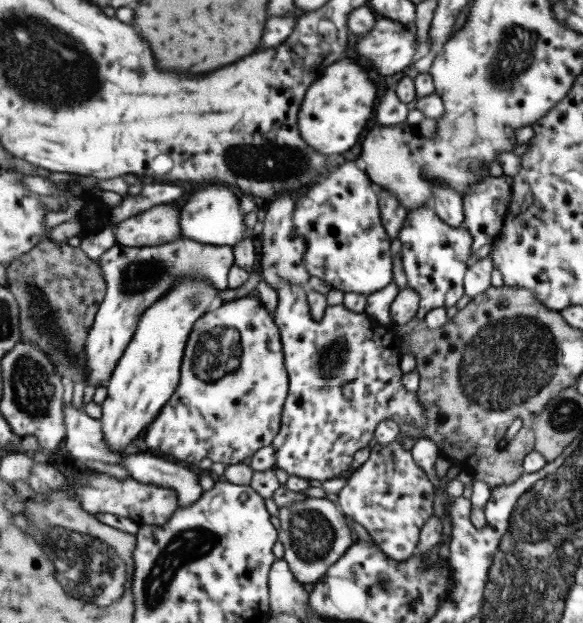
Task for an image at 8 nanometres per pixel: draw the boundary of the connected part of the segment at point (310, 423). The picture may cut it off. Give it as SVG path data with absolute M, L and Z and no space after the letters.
M286 281L286 283L276 291L278 295L278 304L276 313L274 313L273 316L282 333L282 342L286 353L286 366L287 371L290 373L290 393L287 396L286 404L284 405L280 433L278 437L275 437L275 441L273 441L272 445L273 448L275 448L275 454L277 454L277 469L284 470L289 477L297 476L302 479L323 482L328 479L343 477L343 475L351 469L351 465L353 465L353 461L355 461L355 455L368 447L369 441L371 441L373 437L375 438L377 428L382 421L394 419L399 424L408 423L409 425L414 425L418 429L421 429L426 427L428 419L426 416L426 409L423 407L418 393L409 391L402 382L405 374L402 370L401 362L403 340L397 337L395 323L391 321L391 323L383 324L366 311L363 313L355 313L355 310L347 309L347 306L344 303L329 305L329 307L325 309L325 315L318 318L312 314L312 309L308 302L308 291L306 286L297 285L296 283L292 283L292 281Z

